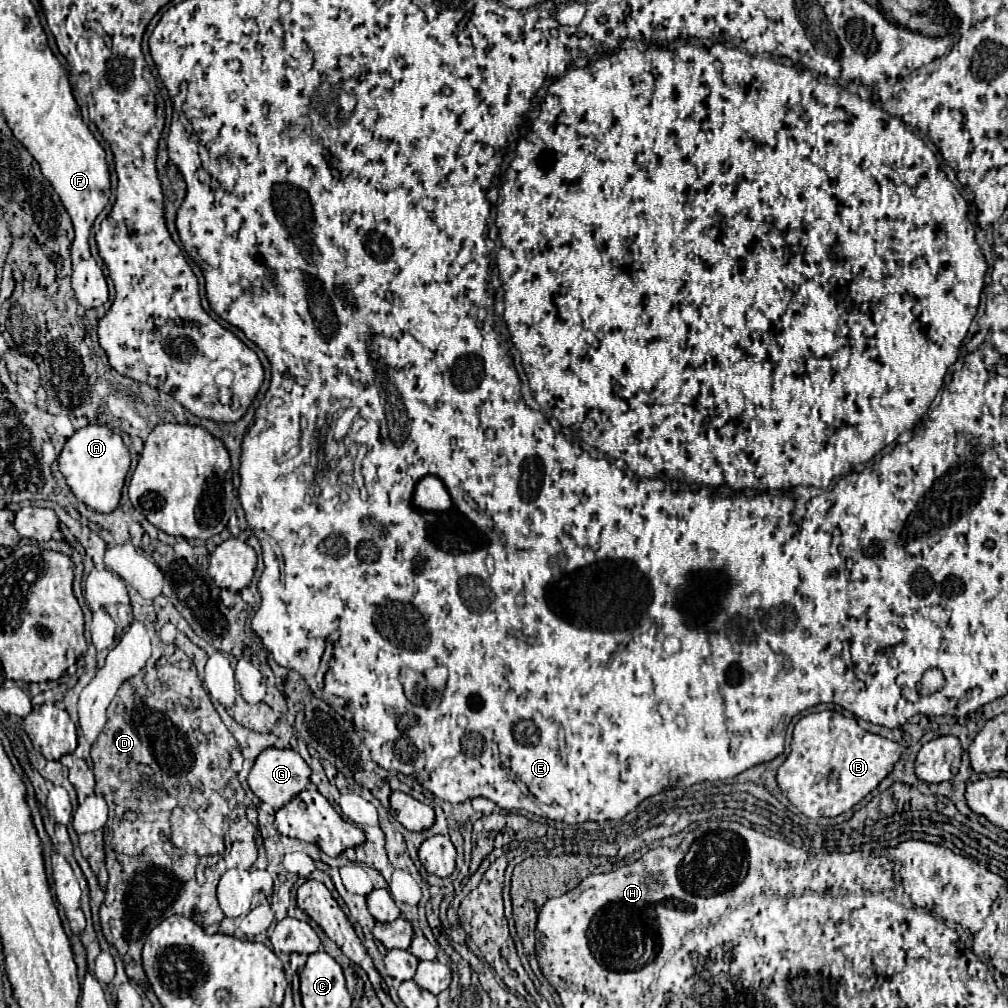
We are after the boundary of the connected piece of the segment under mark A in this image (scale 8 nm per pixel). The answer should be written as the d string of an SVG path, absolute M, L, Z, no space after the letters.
M88 425L66 441L58 463L60 473L80 503L98 513L112 513L118 507L122 487L130 471L130 453L120 435L104 425Z

